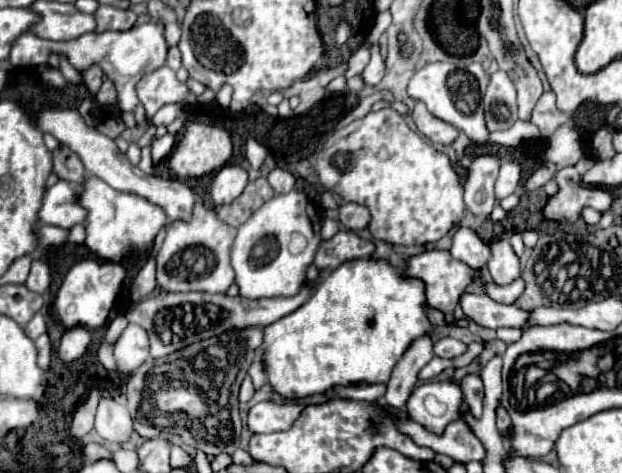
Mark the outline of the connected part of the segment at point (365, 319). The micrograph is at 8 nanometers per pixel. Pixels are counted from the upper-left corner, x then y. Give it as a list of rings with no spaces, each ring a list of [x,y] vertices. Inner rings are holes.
[[[349,260],[329,272],[313,290],[311,298],[295,312],[265,326],[263,344],[255,356],[265,366],[267,384],[283,400],[299,400],[313,394],[325,394],[335,386],[355,384],[385,384],[391,370],[407,350],[413,338],[429,334],[431,326],[425,318],[425,290],[417,278],[405,278],[387,262],[375,260]]]

